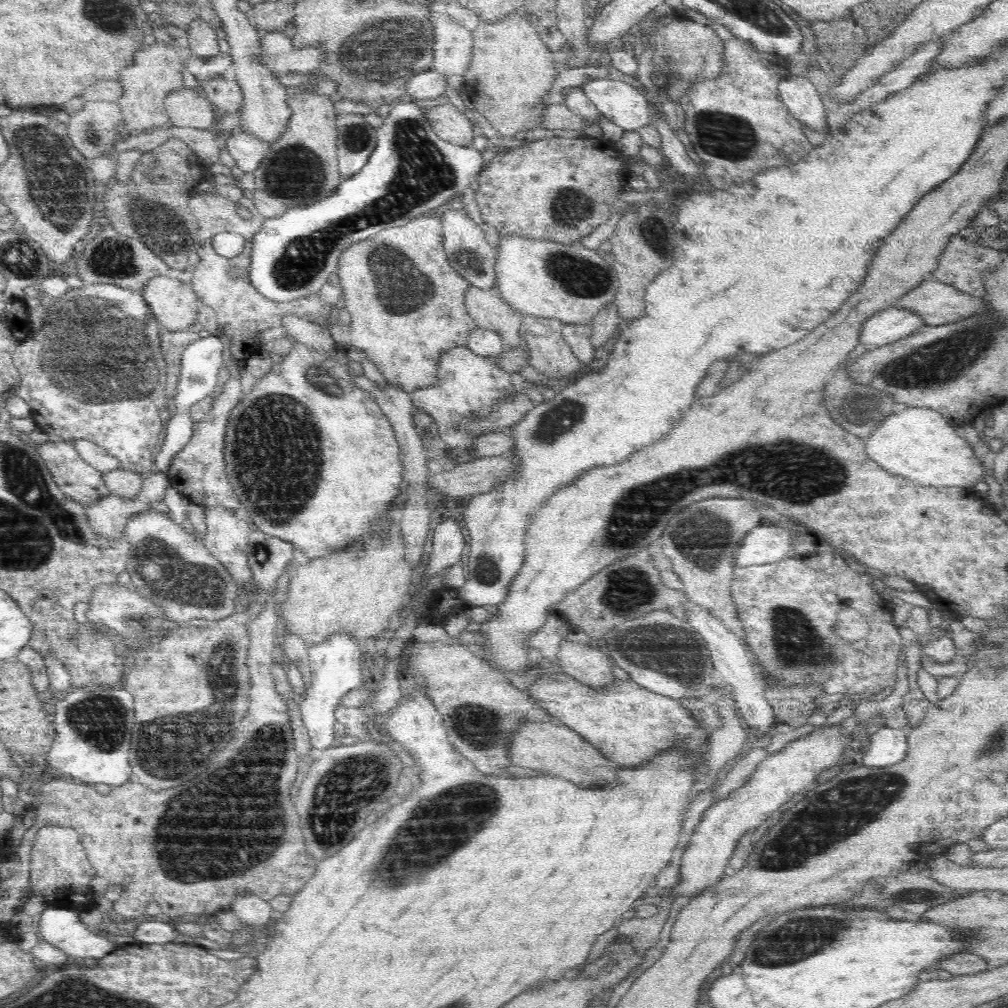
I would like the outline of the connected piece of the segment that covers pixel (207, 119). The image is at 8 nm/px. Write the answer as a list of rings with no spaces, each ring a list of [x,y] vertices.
[[[178,89],[165,96],[164,107],[174,127],[208,129],[221,114],[198,89]]]

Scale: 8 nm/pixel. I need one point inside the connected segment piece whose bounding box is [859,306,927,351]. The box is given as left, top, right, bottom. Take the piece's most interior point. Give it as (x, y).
(891, 324)

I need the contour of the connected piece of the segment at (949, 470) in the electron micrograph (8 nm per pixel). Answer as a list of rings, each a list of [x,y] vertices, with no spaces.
[[[901,407],[868,436],[866,455],[883,470],[920,482],[922,486],[960,486],[970,488],[984,481],[987,470],[975,455],[974,448],[956,434],[952,425],[939,412],[930,408]]]

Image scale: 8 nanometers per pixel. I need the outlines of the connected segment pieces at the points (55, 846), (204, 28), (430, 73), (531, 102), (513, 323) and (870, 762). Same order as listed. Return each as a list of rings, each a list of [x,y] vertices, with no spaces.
[[[54,824],[40,828],[28,849],[28,855],[28,884],[34,895],[42,896],[44,902],[58,908],[71,908],[78,912],[88,912],[92,908],[95,893],[92,892],[90,882],[96,872],[92,870],[84,845],[73,828]]]
[[[196,18],[186,25],[189,39],[189,48],[192,54],[200,58],[218,56],[221,50],[214,26],[206,20]]]
[[[430,68],[410,77],[406,94],[409,99],[425,101],[442,96],[448,87],[446,76]]]
[[[518,10],[494,24],[480,21],[469,33],[473,57],[463,72],[467,95],[476,103],[478,113],[504,137],[538,127],[547,107],[541,98],[552,88],[560,70],[557,56],[552,56],[526,16]]]
[[[471,286],[464,292],[464,302],[477,328],[502,335],[507,349],[524,344],[521,337],[524,314],[504,302],[496,286],[489,289]]]
[[[882,726],[870,730],[869,749],[864,754],[863,764],[870,767],[886,767],[906,758],[908,741],[906,731]]]

